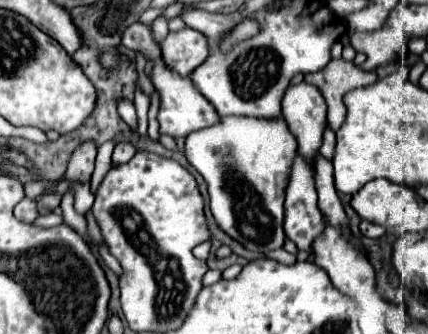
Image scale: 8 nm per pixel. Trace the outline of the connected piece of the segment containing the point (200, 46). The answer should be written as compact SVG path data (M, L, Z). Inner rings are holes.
M184 27L176 33L168 33L162 41L162 57L166 65L182 77L188 77L190 71L204 63L208 53L208 39L190 27Z

